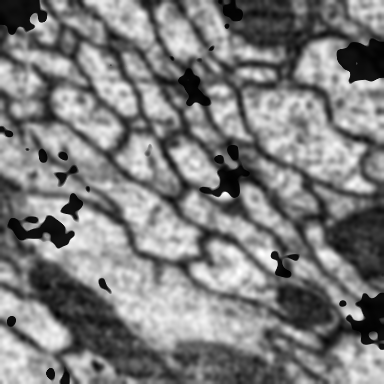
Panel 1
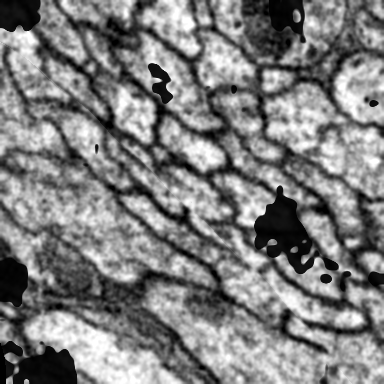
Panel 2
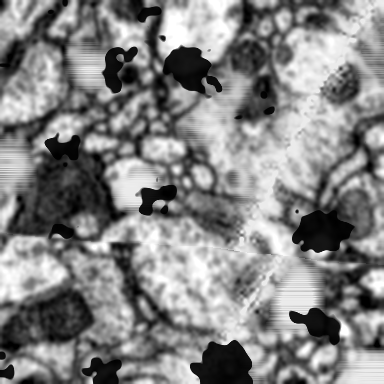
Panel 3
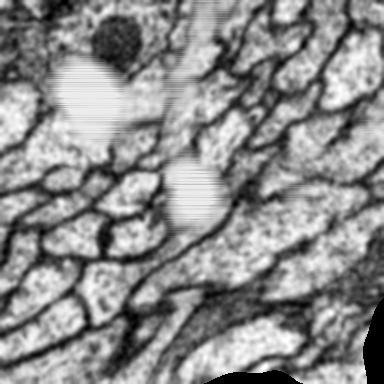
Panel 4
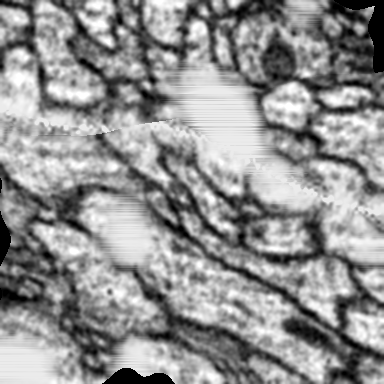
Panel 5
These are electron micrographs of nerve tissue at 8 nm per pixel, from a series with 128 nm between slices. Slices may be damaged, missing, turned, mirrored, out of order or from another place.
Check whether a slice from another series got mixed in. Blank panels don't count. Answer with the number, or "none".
3

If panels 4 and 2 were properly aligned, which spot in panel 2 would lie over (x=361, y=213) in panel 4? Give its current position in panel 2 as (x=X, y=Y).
(x=23, y=222)

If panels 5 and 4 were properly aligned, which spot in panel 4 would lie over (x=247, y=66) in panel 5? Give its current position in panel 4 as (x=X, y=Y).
(x=140, y=63)

